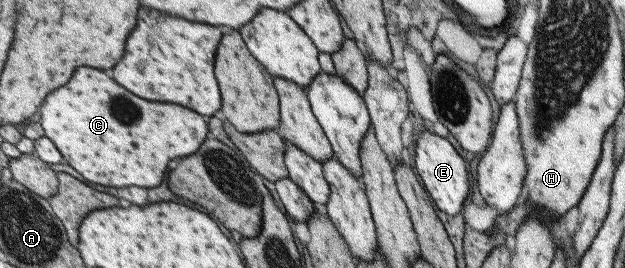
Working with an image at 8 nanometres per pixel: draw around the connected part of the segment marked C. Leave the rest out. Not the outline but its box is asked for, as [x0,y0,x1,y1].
[40,66,208,188]

